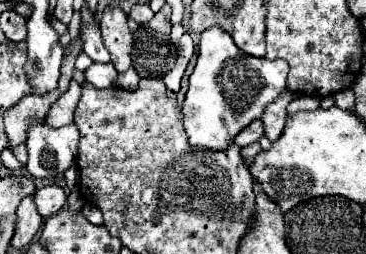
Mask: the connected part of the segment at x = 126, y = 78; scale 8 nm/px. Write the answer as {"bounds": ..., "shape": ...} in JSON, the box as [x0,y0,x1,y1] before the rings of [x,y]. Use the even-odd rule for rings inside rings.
{"bounds":[117,69,139,89],"shape":[[[127,69],[125,73],[119,73],[117,77],[117,85],[123,89],[135,89],[139,83],[139,75],[133,69]]]}

